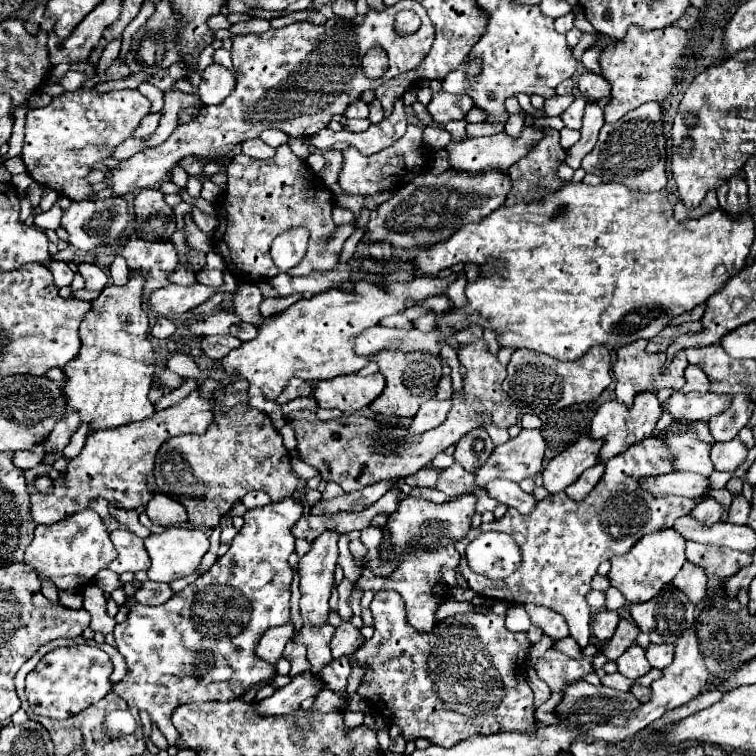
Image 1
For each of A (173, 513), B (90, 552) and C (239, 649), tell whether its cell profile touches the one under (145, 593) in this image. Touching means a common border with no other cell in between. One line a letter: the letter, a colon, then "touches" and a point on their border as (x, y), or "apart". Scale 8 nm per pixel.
A: apart
B: apart
C: touches (149, 604)

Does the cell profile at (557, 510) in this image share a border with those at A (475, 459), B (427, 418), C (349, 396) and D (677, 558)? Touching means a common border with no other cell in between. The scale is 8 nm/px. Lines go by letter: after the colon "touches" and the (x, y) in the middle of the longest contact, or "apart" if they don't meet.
A: apart
B: apart
C: apart
D: touches (639, 540)

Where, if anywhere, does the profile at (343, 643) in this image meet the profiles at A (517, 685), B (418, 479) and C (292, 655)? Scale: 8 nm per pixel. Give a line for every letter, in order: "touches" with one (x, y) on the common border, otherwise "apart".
A: touches (360, 647)
B: apart
C: apart

